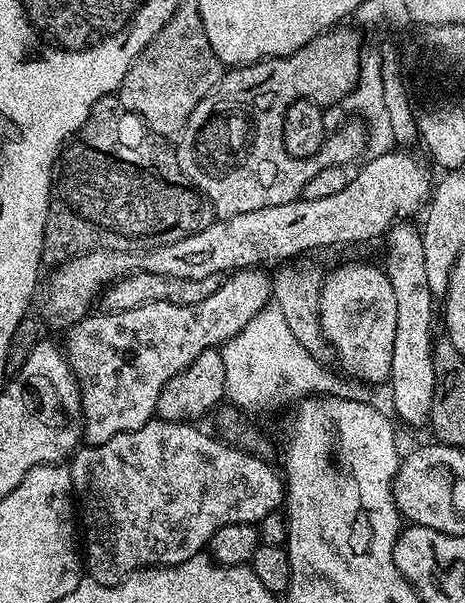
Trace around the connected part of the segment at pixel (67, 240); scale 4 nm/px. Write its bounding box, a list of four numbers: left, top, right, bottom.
[43,96,217,264]

